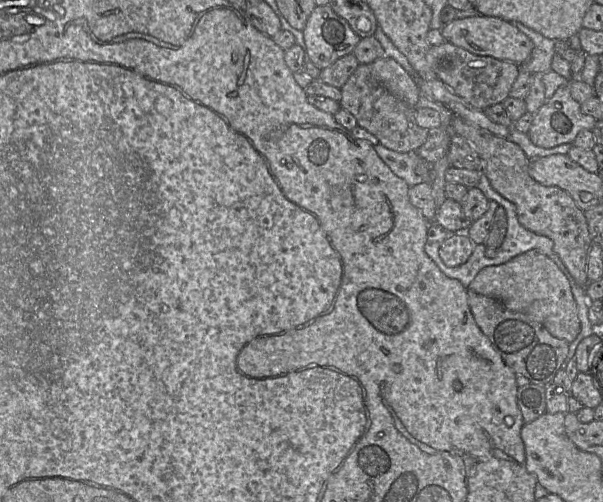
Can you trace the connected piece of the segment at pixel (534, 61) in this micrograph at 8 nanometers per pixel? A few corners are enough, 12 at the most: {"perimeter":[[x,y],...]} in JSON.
{"perimeter":[[508,21],[533,43],[530,57],[518,65],[529,73],[551,70],[556,41],[518,21]]}

